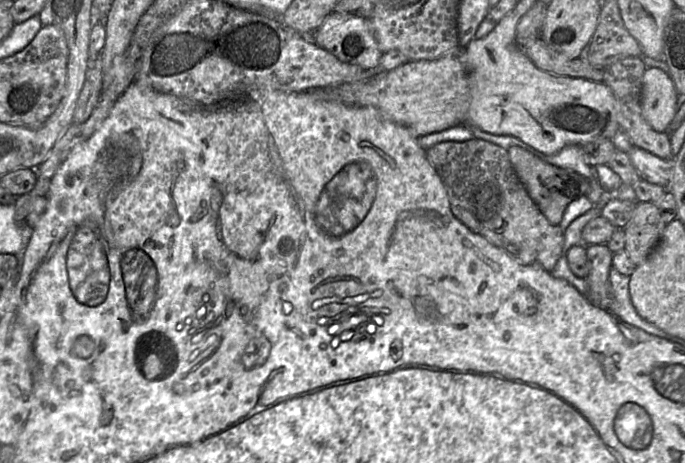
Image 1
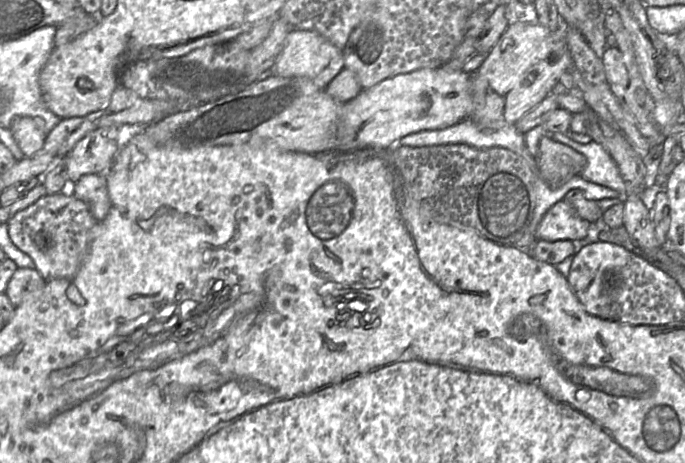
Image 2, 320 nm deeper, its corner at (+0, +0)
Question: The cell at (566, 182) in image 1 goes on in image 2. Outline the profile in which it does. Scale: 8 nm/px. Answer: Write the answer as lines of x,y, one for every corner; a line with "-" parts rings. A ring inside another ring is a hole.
548,137
540,140
536,161
541,178
552,188
580,175
587,163
582,154

